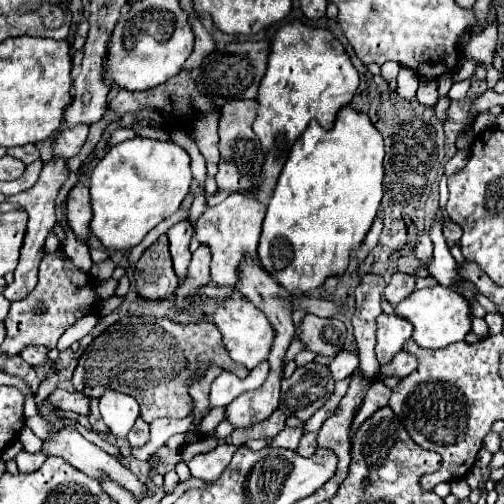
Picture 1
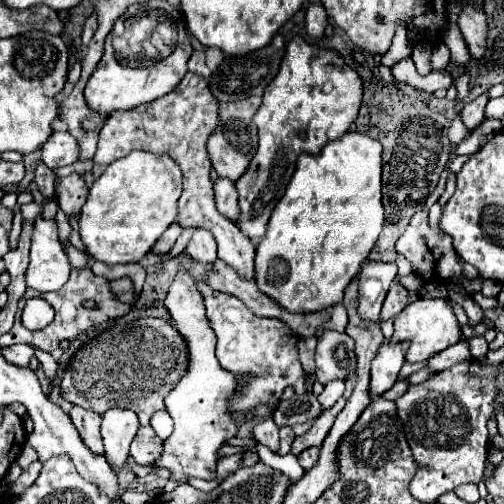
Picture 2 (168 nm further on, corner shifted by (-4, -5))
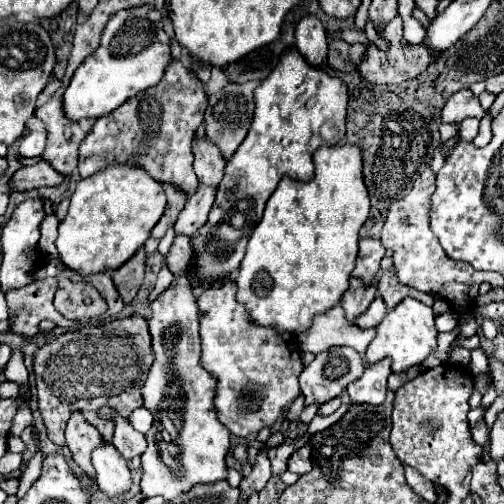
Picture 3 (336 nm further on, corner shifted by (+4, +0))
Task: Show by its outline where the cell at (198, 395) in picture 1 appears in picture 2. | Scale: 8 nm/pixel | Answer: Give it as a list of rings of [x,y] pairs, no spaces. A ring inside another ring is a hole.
[[[178,271],[174,283],[168,289],[164,299],[164,307],[170,313],[172,325],[178,329],[188,347],[188,369],[184,377],[176,383],[176,387],[164,399],[166,411],[174,419],[174,431],[164,441],[164,451],[156,461],[158,467],[170,471],[170,479],[178,483],[186,483],[194,477],[198,479],[214,479],[216,477],[216,461],[220,459],[218,449],[232,437],[236,437],[238,427],[228,413],[228,397],[236,389],[236,377],[224,369],[214,357],[216,335],[208,323],[202,293],[186,271]]]

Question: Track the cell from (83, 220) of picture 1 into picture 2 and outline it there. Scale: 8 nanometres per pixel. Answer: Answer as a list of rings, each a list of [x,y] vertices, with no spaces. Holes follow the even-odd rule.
[[[72,173],[62,179],[56,177],[54,189],[56,189],[56,199],[58,199],[60,209],[66,215],[78,215],[78,209],[84,205],[86,195],[88,195],[88,187],[84,179],[78,173]]]

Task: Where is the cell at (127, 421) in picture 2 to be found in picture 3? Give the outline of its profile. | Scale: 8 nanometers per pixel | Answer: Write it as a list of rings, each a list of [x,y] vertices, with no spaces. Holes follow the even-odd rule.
[[[102,440],[102,444],[96,446],[96,450],[92,452],[92,464],[96,470],[98,486],[106,496],[112,498],[130,488],[132,484],[130,470],[126,466],[126,460],[114,448],[112,442]]]

